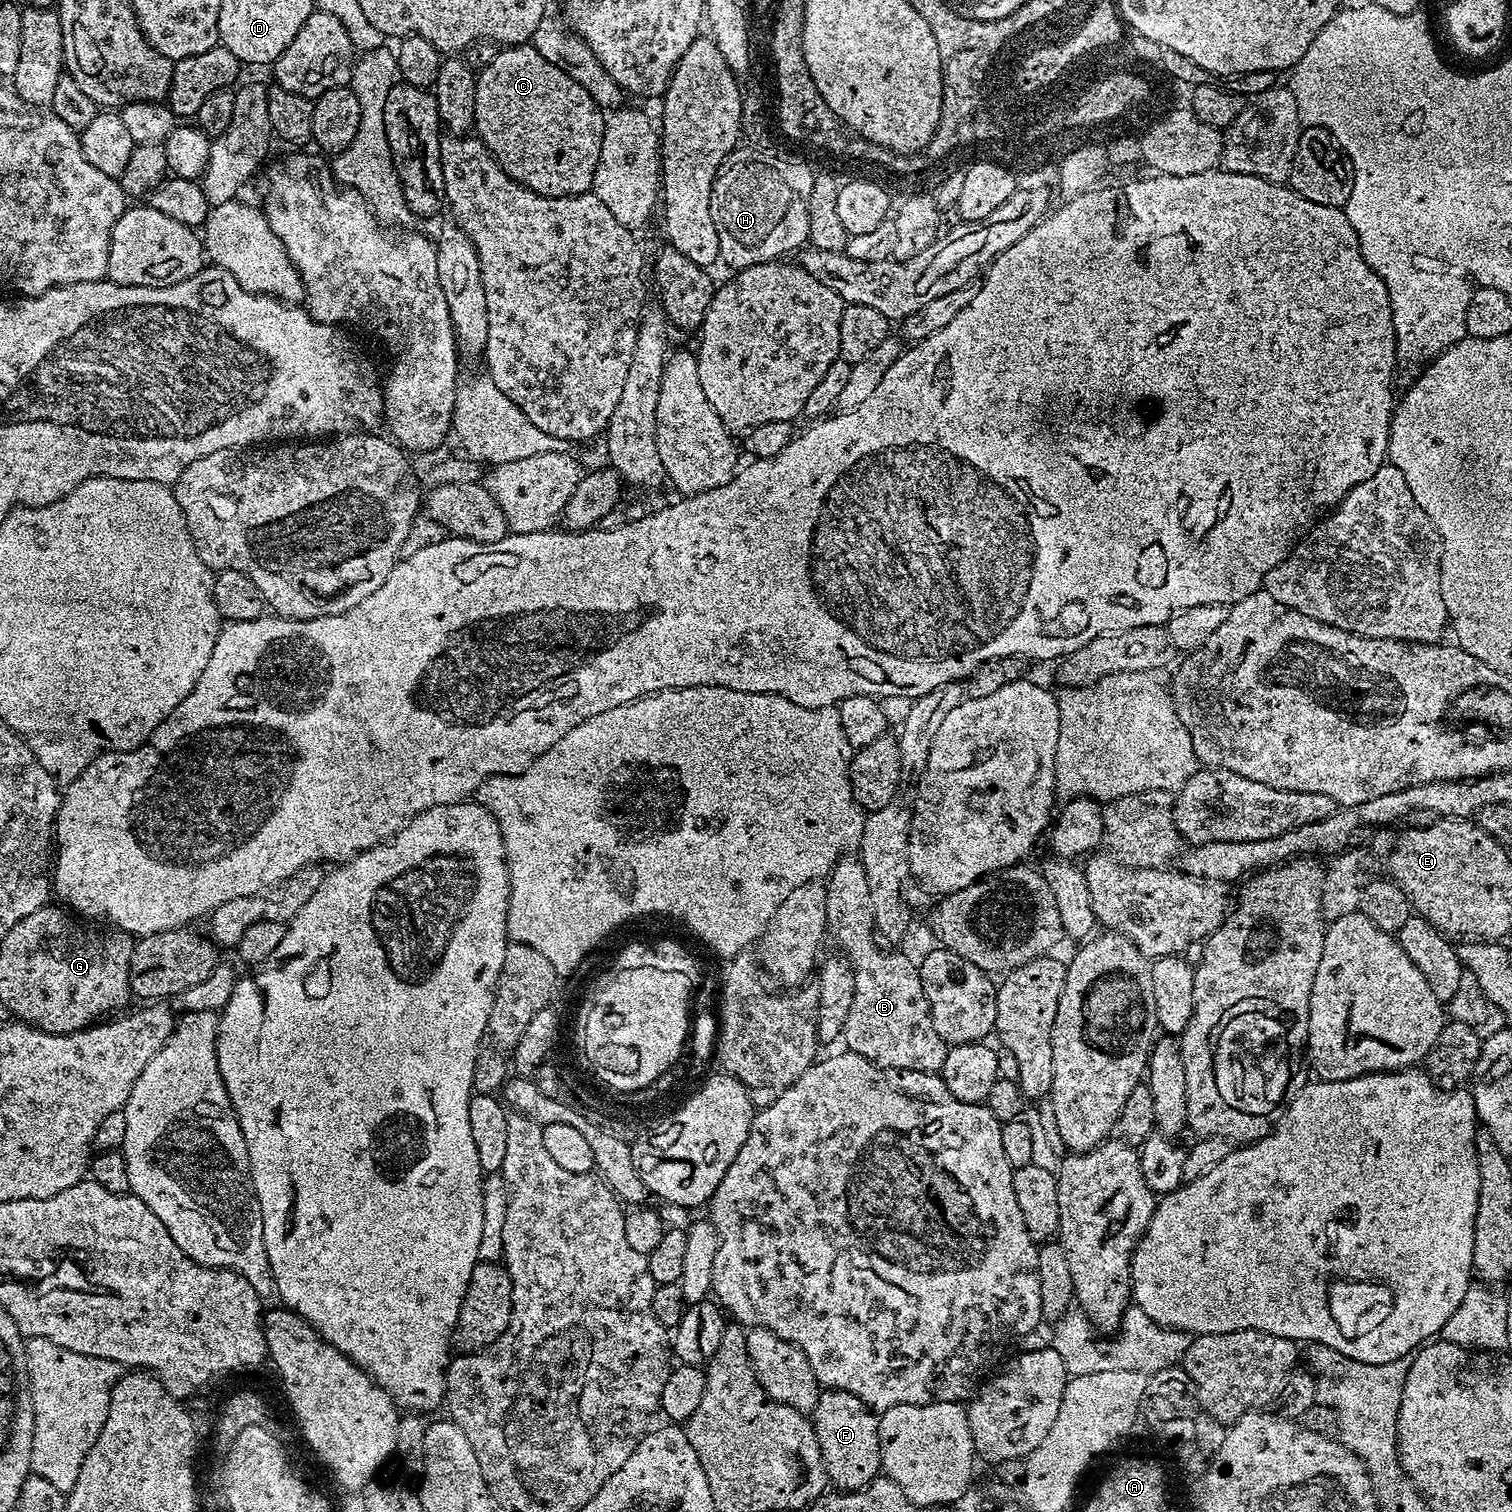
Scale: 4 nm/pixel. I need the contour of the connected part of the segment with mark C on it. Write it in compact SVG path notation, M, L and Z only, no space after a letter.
M531 43L504 46L476 77L475 135L522 186L543 196L592 191L604 137L605 113L574 78L538 54Z

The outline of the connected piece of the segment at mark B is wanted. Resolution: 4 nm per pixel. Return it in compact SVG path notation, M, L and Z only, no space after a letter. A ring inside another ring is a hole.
M848 854L837 860L826 877L826 922L827 935L841 948L837 949L848 959L854 974L854 998L850 1002L850 1015L846 1017L846 1026L842 1033L843 1047L874 1062L880 1068L940 1073L942 1062L946 1062L949 1045L945 1044L942 1038L938 1038L938 1030L934 1030L917 961L911 960L904 952L887 952L880 948L882 944L875 926L866 870L855 855Z

